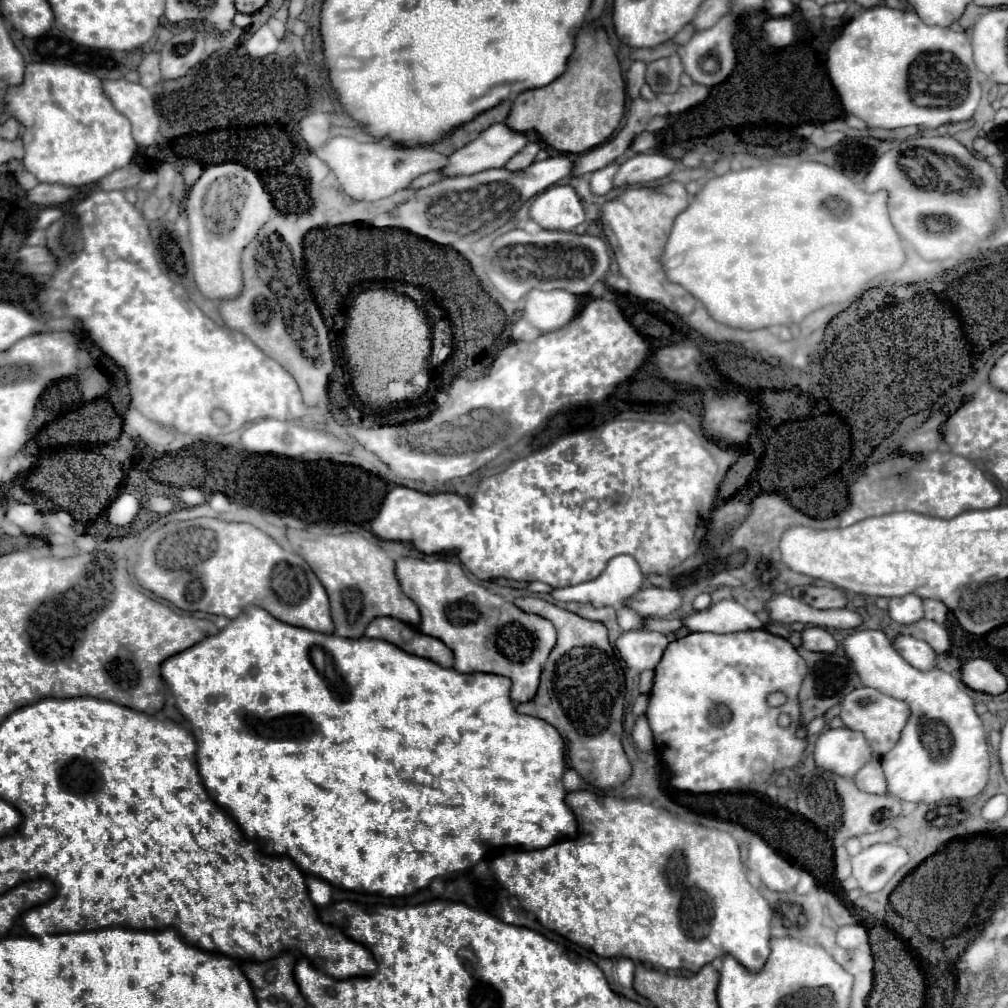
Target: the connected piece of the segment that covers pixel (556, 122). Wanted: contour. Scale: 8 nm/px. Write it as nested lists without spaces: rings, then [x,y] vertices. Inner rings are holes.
[[[586,26],[576,38],[576,50],[568,58],[568,70],[552,84],[518,94],[504,120],[512,130],[536,132],[540,140],[562,154],[584,154],[606,142],[624,116],[624,80],[608,36],[600,28]]]

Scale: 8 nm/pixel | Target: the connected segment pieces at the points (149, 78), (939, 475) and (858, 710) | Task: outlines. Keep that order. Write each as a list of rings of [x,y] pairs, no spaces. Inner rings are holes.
[[[150,52],[142,58],[142,62],[138,64],[138,74],[140,74],[140,84],[146,88],[152,88],[160,82],[160,68],[158,68],[160,56],[158,52]]]
[[[932,452],[922,460],[910,456],[888,456],[876,464],[870,464],[864,474],[850,486],[848,508],[840,526],[852,526],[864,518],[882,516],[890,512],[916,512],[936,518],[954,518],[966,510],[994,508],[1000,504],[1000,492],[984,476],[984,472],[968,458],[956,454]],[[926,468],[952,468],[952,470],[930,470]]]
[[[862,686],[862,688],[852,690],[842,700],[840,718],[842,718],[846,728],[864,732],[864,736],[870,742],[872,750],[882,756],[882,754],[886,754],[886,750],[892,750],[894,744],[898,742],[898,738],[900,738],[900,734],[904,730],[906,718],[910,718],[910,706],[906,706],[904,700],[896,700],[896,698],[890,698],[888,694],[882,694],[880,690]]]

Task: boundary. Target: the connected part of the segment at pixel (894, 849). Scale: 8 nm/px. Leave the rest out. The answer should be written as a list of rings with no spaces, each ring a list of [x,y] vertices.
[[[874,844],[852,858],[852,874],[866,894],[878,892],[908,862],[908,852],[896,844]]]

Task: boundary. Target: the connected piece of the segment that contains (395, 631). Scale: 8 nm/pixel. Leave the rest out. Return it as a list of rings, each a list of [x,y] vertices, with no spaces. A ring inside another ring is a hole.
[[[388,616],[374,618],[366,628],[366,636],[386,640],[408,654],[428,658],[444,668],[452,668],[454,664],[454,654],[444,642],[440,642],[438,638],[430,638],[396,618],[388,618]]]

